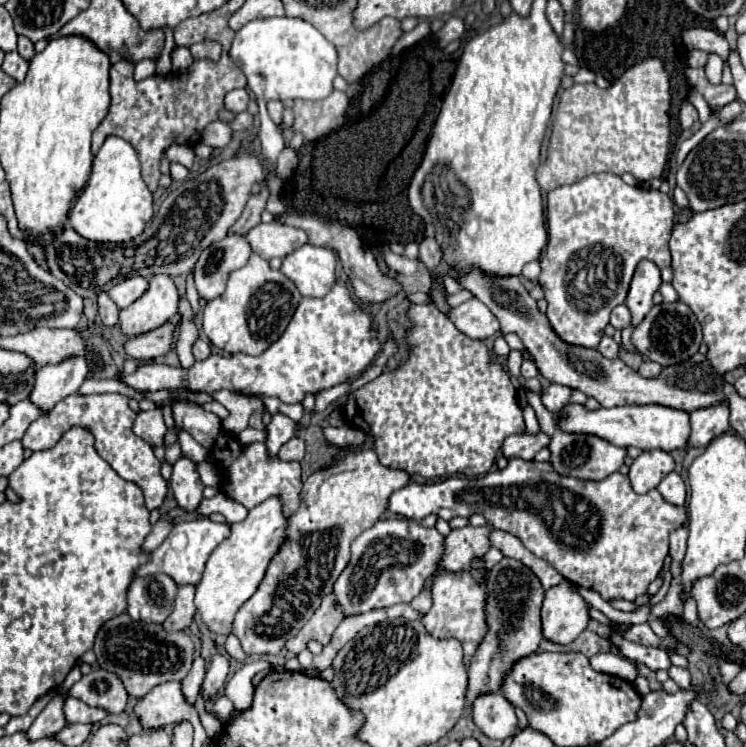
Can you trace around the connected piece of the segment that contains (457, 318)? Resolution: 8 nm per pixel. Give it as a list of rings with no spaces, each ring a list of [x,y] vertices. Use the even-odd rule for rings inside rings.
[[[476,297],[454,307],[448,313],[448,319],[470,339],[486,339],[496,335],[496,329],[500,331],[498,319],[494,319],[490,309]]]

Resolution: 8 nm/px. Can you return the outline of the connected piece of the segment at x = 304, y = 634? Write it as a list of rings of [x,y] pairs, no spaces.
[[[334,593],[326,595],[326,599],[322,599],[322,605],[318,607],[318,611],[304,623],[302,631],[294,639],[286,641],[286,649],[290,653],[298,655],[300,651],[306,649],[306,645],[310,641],[328,645],[332,641],[332,633],[346,617],[348,615],[342,615],[342,611],[338,611],[338,603],[334,603]]]

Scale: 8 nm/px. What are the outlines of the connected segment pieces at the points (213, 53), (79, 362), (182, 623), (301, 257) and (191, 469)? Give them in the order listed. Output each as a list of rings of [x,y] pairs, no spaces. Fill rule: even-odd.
[[[198,43],[198,45],[192,45],[190,47],[192,51],[192,57],[194,59],[220,59],[220,53],[222,53],[222,45],[218,43]]]
[[[70,357],[58,365],[44,365],[36,371],[30,401],[40,409],[42,415],[46,415],[54,403],[76,393],[86,377],[88,365],[84,357]]]
[[[182,585],[182,587],[178,589],[174,611],[172,611],[170,617],[162,623],[164,629],[168,629],[168,631],[182,631],[182,629],[188,629],[188,627],[192,625],[194,615],[196,615],[194,591],[196,591],[196,585]]]
[[[306,243],[284,257],[280,271],[294,281],[302,297],[324,297],[336,279],[336,255],[328,247]]]
[[[182,455],[174,463],[170,485],[172,485],[174,497],[176,497],[176,501],[178,501],[180,507],[184,507],[188,511],[194,511],[198,507],[198,503],[202,501],[202,489],[204,489],[204,485],[202,485],[202,481],[198,477],[196,463],[190,457]]]

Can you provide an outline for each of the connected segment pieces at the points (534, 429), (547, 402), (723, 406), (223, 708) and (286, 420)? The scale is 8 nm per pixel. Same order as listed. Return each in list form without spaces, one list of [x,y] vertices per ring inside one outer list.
[[[530,405],[524,409],[524,421],[526,421],[526,431],[528,431],[528,433],[538,433],[538,431],[540,431],[536,413],[534,413],[534,409],[532,409]]]
[[[550,383],[544,391],[542,391],[542,403],[548,411],[558,413],[562,411],[562,407],[566,407],[570,403],[570,395],[572,389],[566,385],[558,385],[558,383]]]
[[[726,401],[692,411],[690,413],[690,423],[692,423],[690,445],[702,447],[710,443],[716,435],[722,435],[730,427],[728,419],[730,419],[730,409]]]
[[[220,695],[220,697],[216,699],[216,705],[214,705],[212,709],[218,713],[220,719],[224,719],[224,717],[228,717],[228,715],[234,711],[234,705],[232,705],[232,701],[230,701],[226,695]]]
[[[272,415],[272,421],[270,425],[266,427],[266,451],[268,451],[268,457],[274,459],[280,451],[280,447],[290,441],[294,437],[294,421],[286,415]]]

